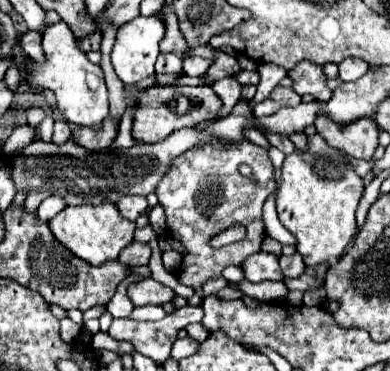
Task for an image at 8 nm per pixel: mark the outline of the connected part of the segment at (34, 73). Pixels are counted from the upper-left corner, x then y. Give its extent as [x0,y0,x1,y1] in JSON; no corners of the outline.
[22,21,108,131]

